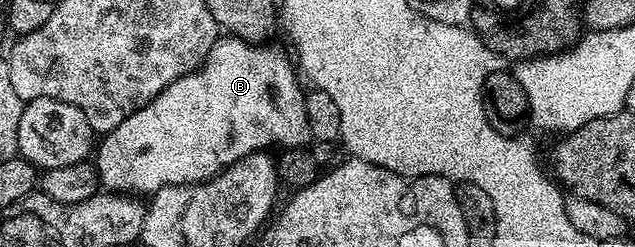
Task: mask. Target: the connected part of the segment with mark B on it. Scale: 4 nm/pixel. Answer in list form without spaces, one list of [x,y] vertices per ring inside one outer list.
[[[232,36],[218,37],[216,44],[211,48],[211,52],[205,58],[205,62],[202,64],[199,72],[183,76],[179,80],[175,80],[167,88],[163,88],[163,92],[159,92],[159,96],[155,96],[155,100],[151,100],[143,108],[139,108],[131,116],[127,116],[127,120],[123,120],[123,124],[119,124],[114,130],[110,130],[108,134],[100,139],[99,145],[95,150],[95,165],[101,186],[106,191],[119,194],[152,196],[156,194],[157,189],[161,186],[196,186],[199,182],[206,182],[207,179],[213,178],[220,170],[226,170],[228,166],[235,164],[243,156],[265,152],[273,148],[269,146],[277,146],[276,148],[308,147],[311,137],[307,108],[305,107],[306,91],[301,91],[301,86],[297,83],[299,74],[295,69],[294,59],[290,55],[288,58],[279,47],[273,45],[254,44]]]

